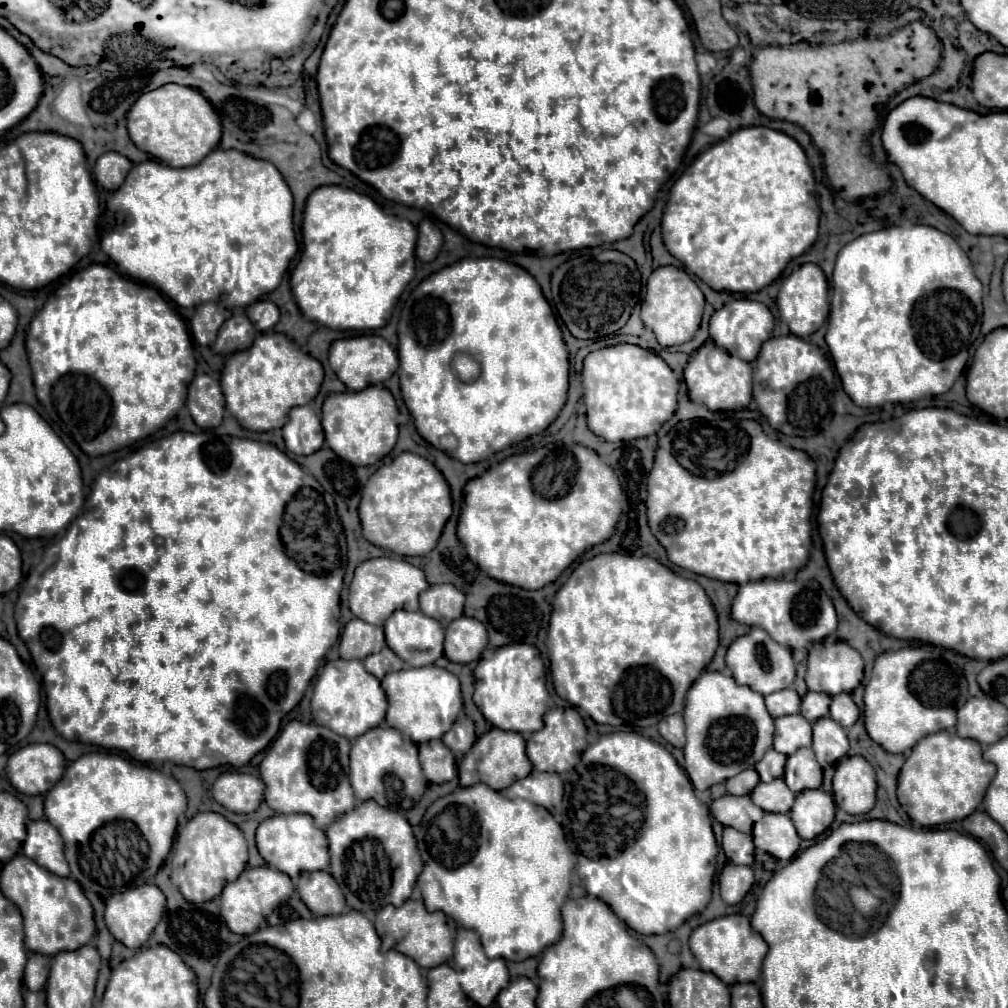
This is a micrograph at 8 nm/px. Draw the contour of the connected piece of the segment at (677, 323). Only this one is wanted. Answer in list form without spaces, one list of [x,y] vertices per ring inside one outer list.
[[[662,266],[650,274],[640,316],[644,326],[656,334],[660,346],[666,348],[688,342],[700,326],[702,312],[704,312],[704,294],[684,270],[674,266]]]

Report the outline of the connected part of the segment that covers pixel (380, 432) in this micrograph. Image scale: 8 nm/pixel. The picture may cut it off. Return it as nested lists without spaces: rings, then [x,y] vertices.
[[[372,384],[358,392],[346,390],[340,394],[330,394],[322,406],[322,428],[326,444],[332,452],[336,452],[340,458],[348,460],[354,466],[376,464],[380,458],[390,454],[396,444],[396,416],[398,408],[394,396],[382,384]]]

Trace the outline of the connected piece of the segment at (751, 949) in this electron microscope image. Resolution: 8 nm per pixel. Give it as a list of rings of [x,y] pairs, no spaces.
[[[722,916],[698,926],[688,940],[688,946],[704,972],[716,974],[726,984],[736,982],[758,982],[762,960],[768,952],[768,944],[750,928],[746,916]]]

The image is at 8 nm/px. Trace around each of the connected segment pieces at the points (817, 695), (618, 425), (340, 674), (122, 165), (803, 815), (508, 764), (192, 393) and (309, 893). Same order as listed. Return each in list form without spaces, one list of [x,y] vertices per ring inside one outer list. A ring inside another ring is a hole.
[[[806,692],[806,696],[802,698],[800,704],[800,714],[808,720],[814,722],[822,716],[828,716],[828,708],[830,708],[830,696],[826,696],[824,692]]]
[[[618,344],[584,358],[582,388],[588,428],[608,442],[618,442],[656,434],[676,410],[680,382],[658,354],[634,344]]]
[[[332,660],[326,662],[312,696],[312,716],[316,724],[322,724],[340,736],[346,736],[348,740],[354,740],[354,736],[362,736],[366,728],[374,728],[384,722],[384,714],[388,708],[386,692],[382,692],[380,682],[364,670],[364,664],[360,660]]]
[[[106,152],[96,160],[94,178],[102,188],[118,190],[130,168],[132,168],[132,162],[126,156],[118,152]]]
[[[806,790],[796,794],[796,802],[790,810],[790,818],[804,840],[812,840],[822,834],[834,820],[834,800],[824,790]]]
[[[492,728],[482,738],[478,738],[476,744],[464,754],[464,758],[458,764],[458,778],[460,778],[460,786],[464,786],[464,788],[484,782],[494,790],[504,790],[510,784],[514,784],[514,780],[526,778],[530,774],[530,770],[532,770],[532,764],[526,756],[526,742],[524,742],[522,734],[502,732],[498,728]]]
[[[200,374],[190,382],[186,406],[200,428],[208,430],[220,426],[224,418],[224,404],[226,398],[218,380],[210,378],[208,374]]]
[[[326,870],[302,872],[298,894],[314,916],[340,914],[346,908],[346,902],[342,900],[342,890],[338,888],[338,884],[334,884],[334,878]]]

